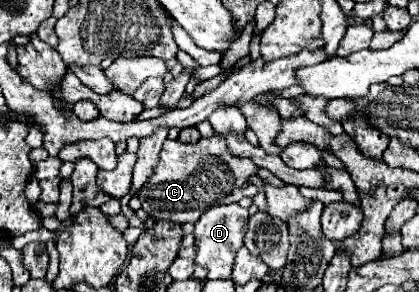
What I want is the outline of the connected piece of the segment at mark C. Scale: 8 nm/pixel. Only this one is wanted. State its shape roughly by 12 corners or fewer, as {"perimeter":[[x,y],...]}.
{"perimeter":[[221,136],[165,140],[137,198],[153,218],[197,222],[239,202],[257,166]]}

